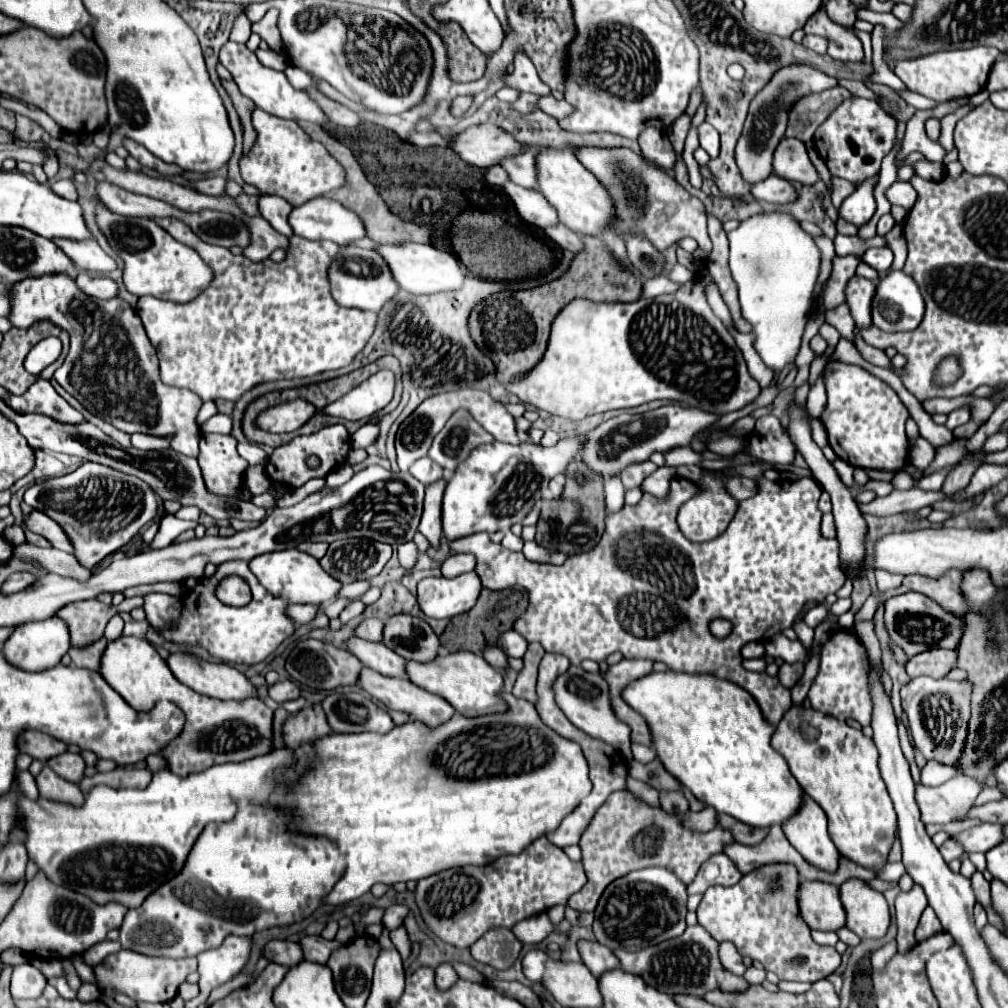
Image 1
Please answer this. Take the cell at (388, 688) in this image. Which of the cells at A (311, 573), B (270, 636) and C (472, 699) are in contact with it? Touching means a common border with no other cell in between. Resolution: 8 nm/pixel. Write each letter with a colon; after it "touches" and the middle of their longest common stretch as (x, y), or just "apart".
A: apart
B: apart
C: touches (432, 693)

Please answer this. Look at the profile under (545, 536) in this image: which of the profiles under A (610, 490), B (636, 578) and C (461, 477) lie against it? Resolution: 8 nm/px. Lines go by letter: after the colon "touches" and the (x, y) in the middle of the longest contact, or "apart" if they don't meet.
A: touches (604, 497)
B: touches (595, 543)
C: touches (568, 464)

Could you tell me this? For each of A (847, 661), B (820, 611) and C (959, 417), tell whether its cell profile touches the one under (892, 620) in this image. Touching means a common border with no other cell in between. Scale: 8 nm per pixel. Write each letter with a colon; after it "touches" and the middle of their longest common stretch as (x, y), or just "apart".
A: apart
B: apart
C: apart

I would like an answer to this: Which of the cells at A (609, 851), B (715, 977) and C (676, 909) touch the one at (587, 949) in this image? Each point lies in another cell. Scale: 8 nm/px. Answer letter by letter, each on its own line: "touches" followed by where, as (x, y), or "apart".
A: apart
B: touches (617, 958)
C: touches (604, 945)

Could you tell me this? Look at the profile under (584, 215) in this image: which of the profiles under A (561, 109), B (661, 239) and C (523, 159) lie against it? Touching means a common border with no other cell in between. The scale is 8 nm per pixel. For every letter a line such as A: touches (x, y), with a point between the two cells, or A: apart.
A: apart
B: touches (595, 178)
C: touches (536, 170)

